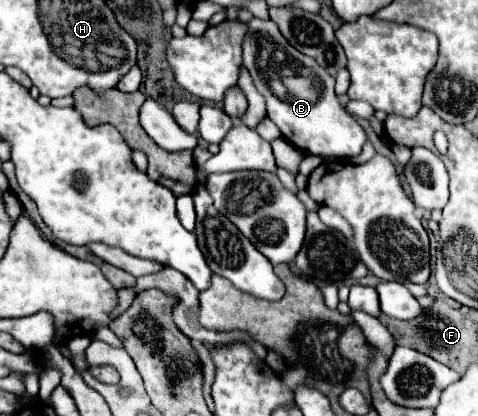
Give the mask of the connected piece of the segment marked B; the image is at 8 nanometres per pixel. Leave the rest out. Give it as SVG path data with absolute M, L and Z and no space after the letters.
M253 17L245 25L247 25L247 35L243 41L243 65L249 69L257 91L267 99L267 117L279 127L283 137L287 137L289 143L293 143L301 151L313 155L357 157L367 141L367 135L363 127L355 121L355 117L349 115L345 107L339 103L335 95L335 79L329 73L325 73L325 69L321 69L321 65L317 65L313 57L305 57L295 47L291 47L271 19Z

